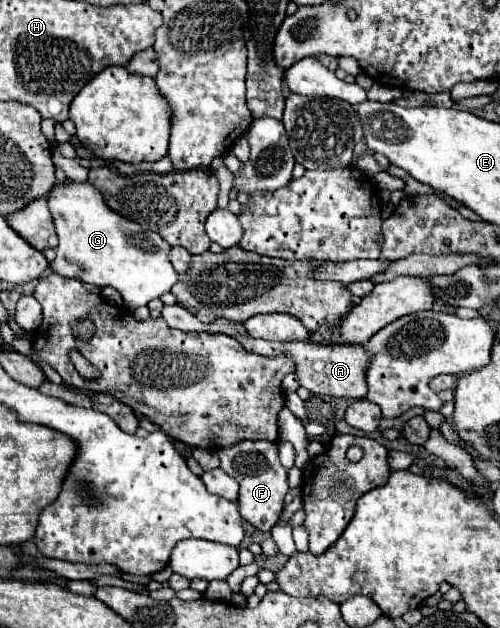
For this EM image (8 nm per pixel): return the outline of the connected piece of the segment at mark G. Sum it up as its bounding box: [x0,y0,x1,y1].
[48,182,180,310]

